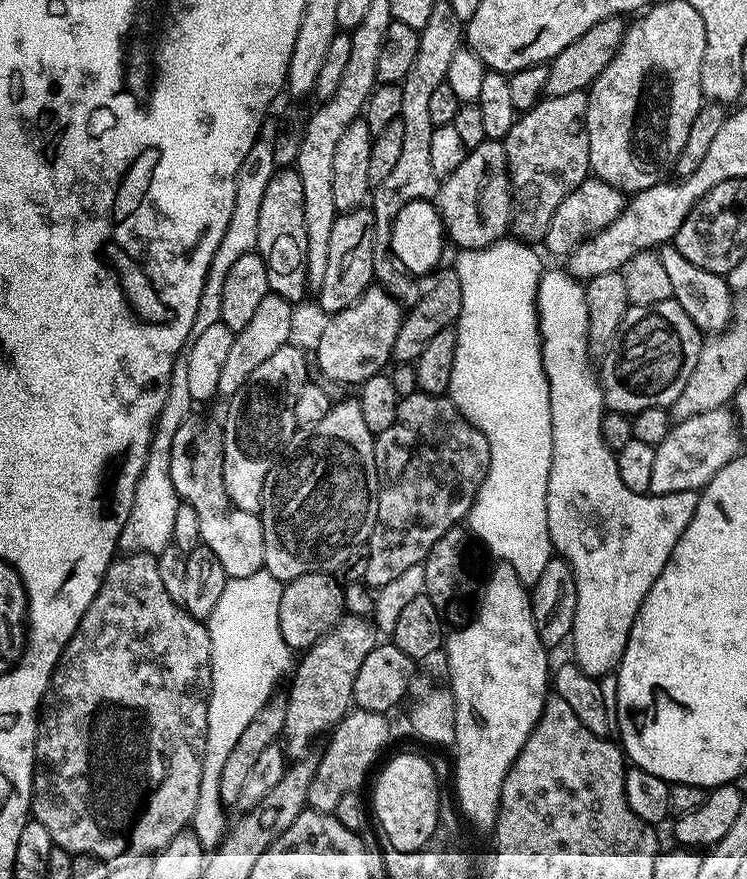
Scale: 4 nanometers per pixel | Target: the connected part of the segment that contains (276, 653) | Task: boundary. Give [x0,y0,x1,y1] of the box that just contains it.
[190,571,294,850]

